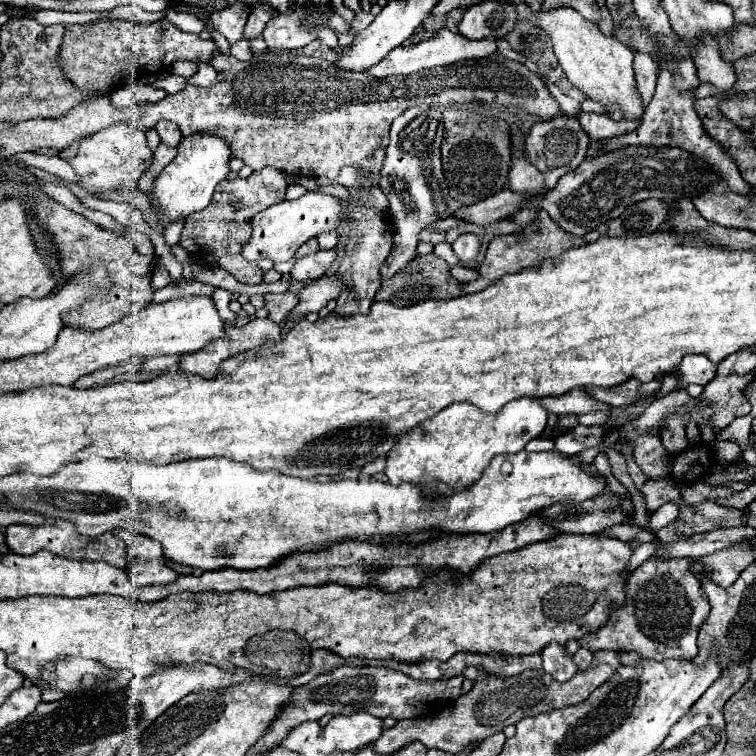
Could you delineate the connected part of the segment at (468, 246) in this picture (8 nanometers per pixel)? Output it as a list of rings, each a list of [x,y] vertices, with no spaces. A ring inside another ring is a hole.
[[[465,233],[465,235],[461,235],[451,247],[453,247],[453,251],[455,251],[455,255],[459,257],[459,261],[465,265],[465,267],[469,267],[471,263],[475,263],[475,259],[477,259],[477,255],[479,255],[479,251],[481,251],[481,237],[479,235],[475,235],[475,233]]]

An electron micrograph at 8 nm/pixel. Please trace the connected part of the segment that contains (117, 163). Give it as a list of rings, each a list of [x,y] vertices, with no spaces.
[[[119,121],[117,125],[111,125],[109,129],[101,129],[99,133],[85,137],[81,141],[77,157],[73,157],[69,163],[73,165],[75,173],[79,175],[85,191],[93,195],[95,191],[105,191],[105,189],[137,187],[139,177],[143,173],[143,163],[151,157],[153,157],[153,153],[147,147],[145,131],[129,125],[127,121]]]

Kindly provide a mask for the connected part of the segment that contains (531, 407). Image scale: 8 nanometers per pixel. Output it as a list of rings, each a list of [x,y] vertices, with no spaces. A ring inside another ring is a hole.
[[[519,397],[509,401],[509,405],[503,405],[503,409],[499,409],[497,413],[485,413],[469,403],[453,403],[445,407],[441,413],[437,413],[437,417],[423,421],[421,425],[417,425],[415,429],[397,439],[395,447],[387,453],[385,475],[389,477],[391,485],[399,485],[401,481],[419,483],[429,491],[431,485],[443,481],[453,489],[465,489],[467,485],[475,483],[481,477],[483,469],[489,465],[493,455],[509,455],[521,451],[531,439],[537,439],[543,433],[545,425],[547,425],[547,409],[539,403],[539,399]]]

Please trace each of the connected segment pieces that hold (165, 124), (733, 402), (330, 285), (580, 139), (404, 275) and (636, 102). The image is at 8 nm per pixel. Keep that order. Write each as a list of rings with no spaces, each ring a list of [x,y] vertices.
[[[159,121],[155,125],[155,131],[159,133],[161,141],[169,147],[177,147],[179,139],[181,139],[181,131],[179,131],[179,125],[173,125],[171,121]]]
[[[727,357],[725,361],[719,363],[715,379],[705,385],[701,395],[705,399],[703,403],[715,409],[711,423],[719,429],[727,427],[737,415],[747,415],[751,411],[751,405],[745,401],[741,391],[745,389],[745,385],[749,385],[755,371],[737,375],[733,371],[733,361],[735,357]]]
[[[331,275],[331,277],[323,277],[317,279],[313,283],[309,283],[307,287],[303,287],[297,297],[299,297],[299,305],[293,309],[293,319],[299,319],[303,315],[307,315],[309,311],[319,311],[321,307],[325,307],[331,299],[335,299],[343,289],[343,283]]]
[[[561,115],[559,119],[553,117],[551,121],[537,121],[533,123],[529,135],[527,135],[527,155],[529,161],[545,175],[545,185],[549,189],[555,187],[555,183],[559,181],[559,177],[563,177],[565,173],[577,169],[581,165],[581,161],[585,159],[585,151],[589,147],[589,135],[585,133],[585,129],[581,127],[581,123],[575,117],[565,117]]]
[[[429,253],[429,255],[415,257],[405,269],[401,269],[401,273],[395,273],[393,277],[385,279],[381,289],[375,295],[375,301],[391,301],[397,307],[409,307],[425,299],[453,299],[459,295],[461,295],[459,281],[455,281],[447,273],[447,263],[441,257]]]
[[[555,7],[549,11],[541,11],[537,13],[533,25],[547,33],[547,37],[553,43],[553,51],[561,63],[561,69],[577,89],[581,89],[591,99],[601,101],[605,109],[609,109],[607,105],[617,103],[625,111],[625,119],[635,119],[643,115],[643,103],[641,103],[641,95],[637,93],[635,73],[633,73],[635,53],[629,47],[601,33],[601,29],[595,23],[585,21],[581,13],[569,7],[561,7],[561,9]]]

